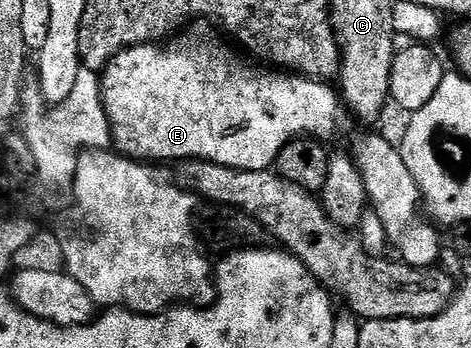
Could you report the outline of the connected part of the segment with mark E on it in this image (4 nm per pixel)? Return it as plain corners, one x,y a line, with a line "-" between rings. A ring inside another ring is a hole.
195,23
186,31
172,36
166,43
135,45
131,49
118,53
101,73
103,110
107,113
107,121
111,124
114,148
120,154
132,159
138,159
143,163
159,163
155,161
175,161
174,163
211,161
213,164
221,164
225,167
240,169
241,171
261,172
263,170
270,170
274,166
276,159
278,159
279,152
295,138
314,137
316,139
328,139
327,137
333,136
338,131
341,97
332,86
332,90
327,86
330,84
310,77
288,75
286,72
276,71
274,68
264,67
259,63
252,63
238,48
235,48
235,50
230,49
230,47
235,48
228,44
224,34
218,28
212,27
207,23

